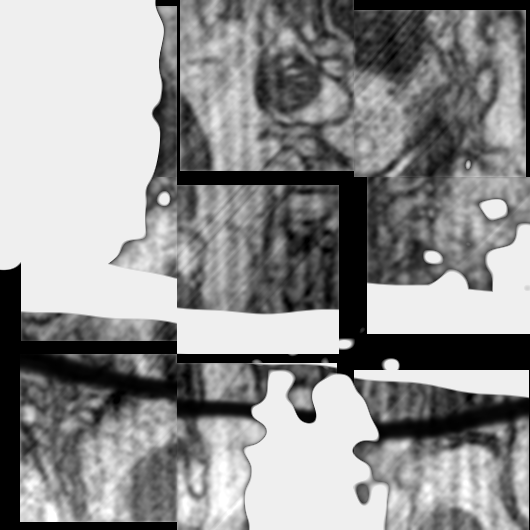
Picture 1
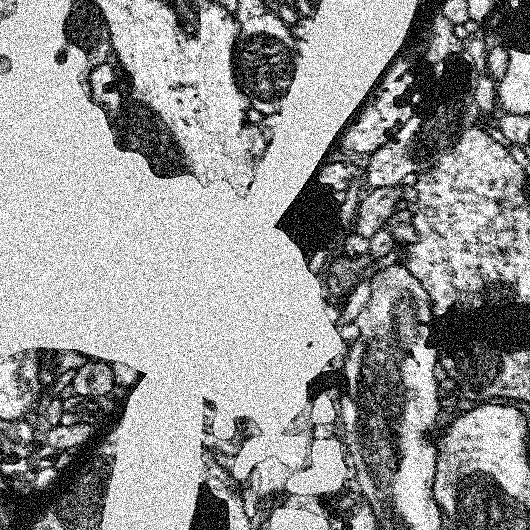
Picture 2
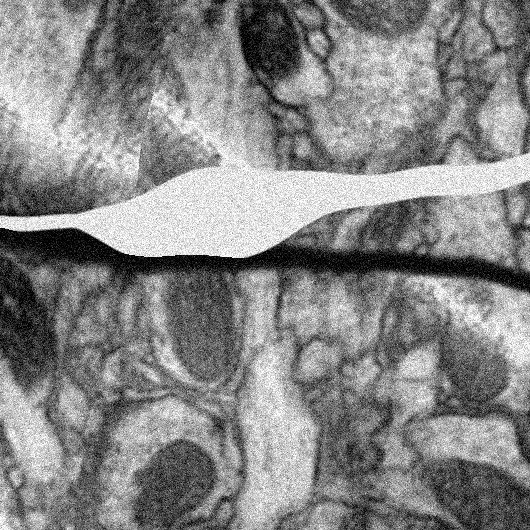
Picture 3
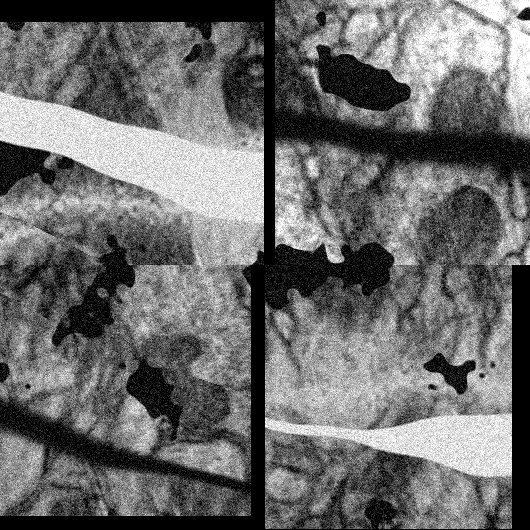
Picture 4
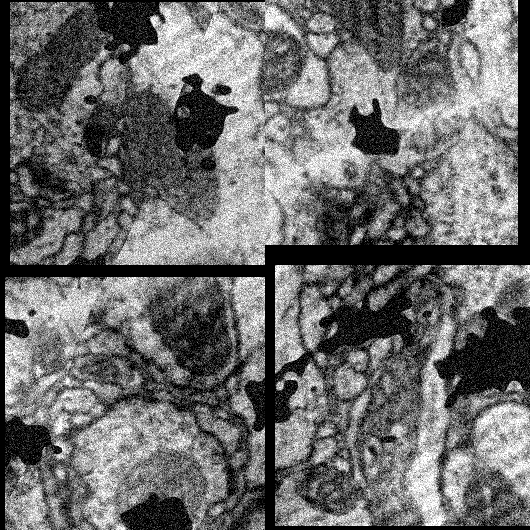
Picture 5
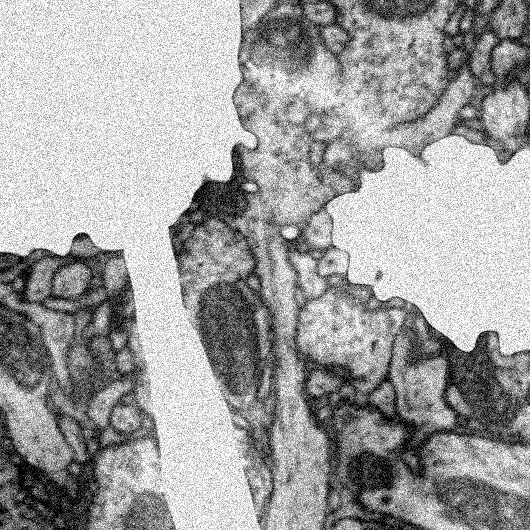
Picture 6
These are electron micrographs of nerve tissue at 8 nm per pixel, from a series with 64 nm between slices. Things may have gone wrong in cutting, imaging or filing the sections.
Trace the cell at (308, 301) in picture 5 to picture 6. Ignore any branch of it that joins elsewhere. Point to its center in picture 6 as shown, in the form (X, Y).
(314, 285)

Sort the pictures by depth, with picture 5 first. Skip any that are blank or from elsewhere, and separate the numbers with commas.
5, 2, 1, 4, 3, 6

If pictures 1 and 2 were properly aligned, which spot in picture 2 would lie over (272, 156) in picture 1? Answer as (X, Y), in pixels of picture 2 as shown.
(258, 149)

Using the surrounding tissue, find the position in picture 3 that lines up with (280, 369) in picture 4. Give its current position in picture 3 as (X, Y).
(317, 81)

